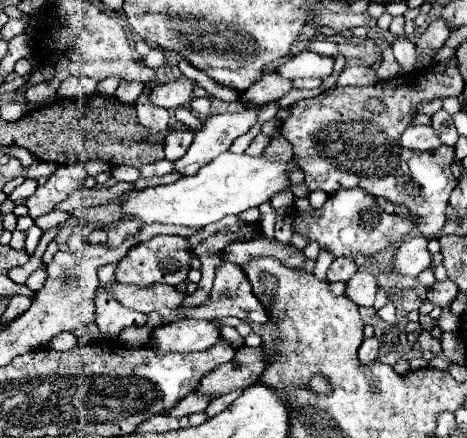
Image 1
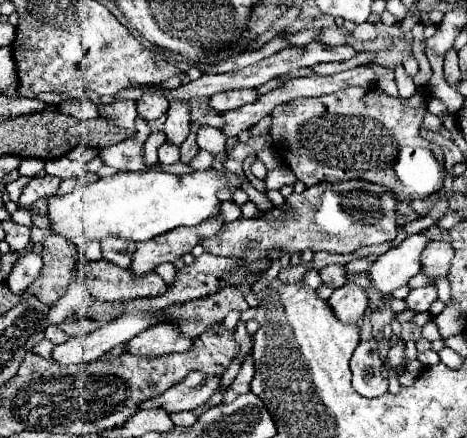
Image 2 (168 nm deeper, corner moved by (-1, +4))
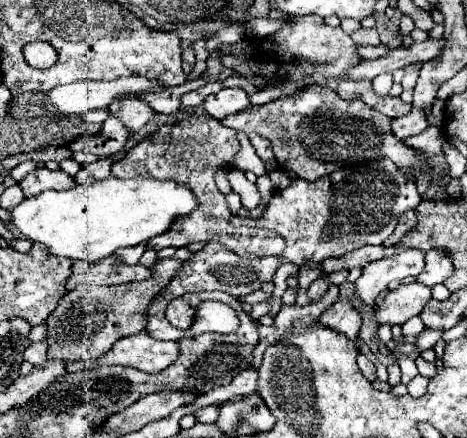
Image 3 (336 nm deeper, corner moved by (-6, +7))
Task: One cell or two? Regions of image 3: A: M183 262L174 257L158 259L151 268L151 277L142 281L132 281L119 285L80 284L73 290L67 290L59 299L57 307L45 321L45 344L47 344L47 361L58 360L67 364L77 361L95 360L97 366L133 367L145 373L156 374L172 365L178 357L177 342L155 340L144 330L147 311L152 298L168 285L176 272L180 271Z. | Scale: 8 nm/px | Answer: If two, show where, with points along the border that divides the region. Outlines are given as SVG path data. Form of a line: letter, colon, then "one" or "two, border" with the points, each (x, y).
A: two, border (143, 330), (135, 334), (122, 336), (95, 360)

